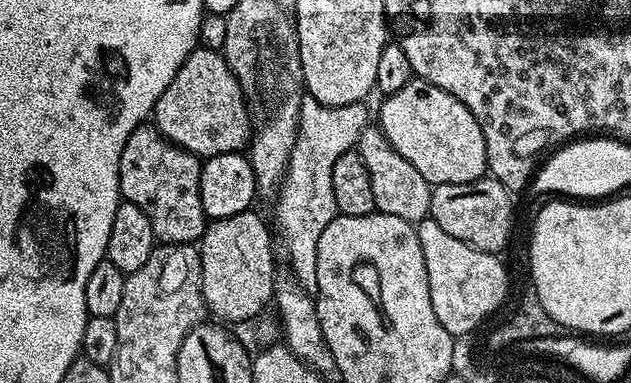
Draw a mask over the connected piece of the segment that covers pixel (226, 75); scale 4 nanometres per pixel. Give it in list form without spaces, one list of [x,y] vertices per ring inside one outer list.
[[[197,46],[195,51],[191,51],[186,61],[182,61],[178,73],[174,73],[174,81],[170,81],[162,97],[158,97],[154,112],[154,126],[176,147],[204,159],[222,153],[243,152],[247,148],[252,138],[252,116],[248,114],[248,103],[244,99],[242,89],[221,52],[211,51],[202,46]]]

